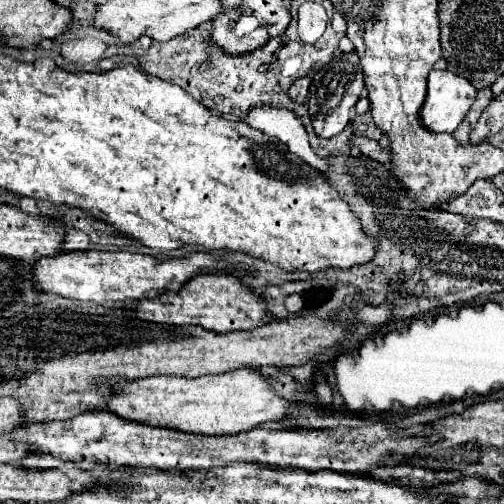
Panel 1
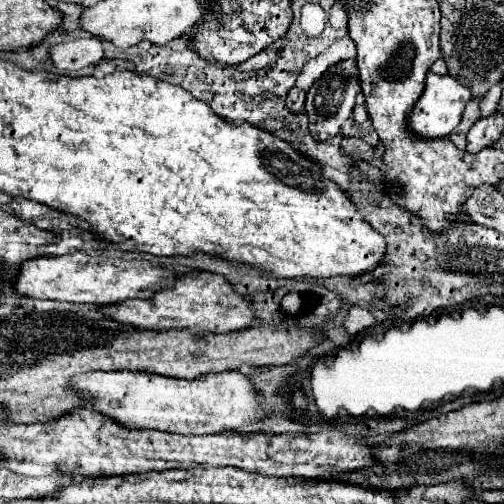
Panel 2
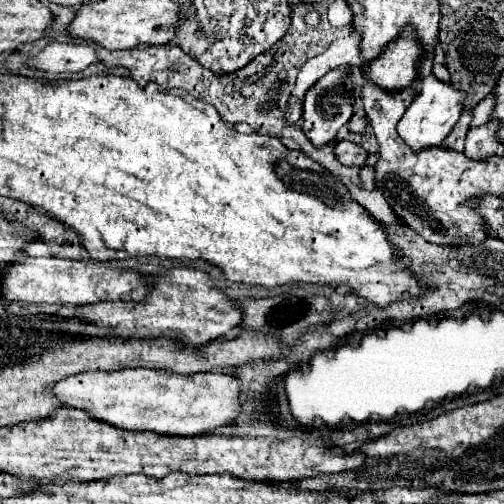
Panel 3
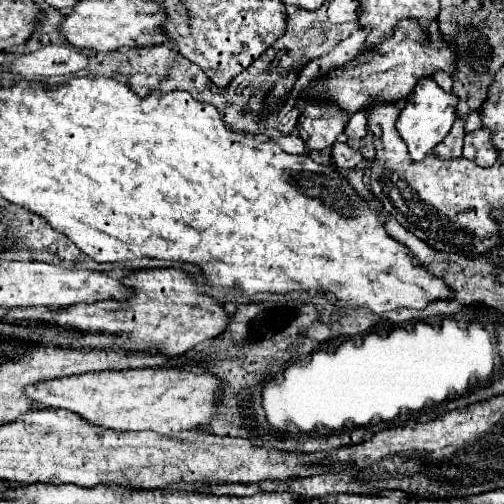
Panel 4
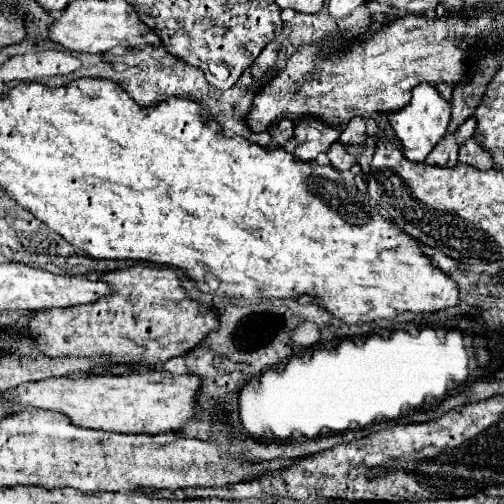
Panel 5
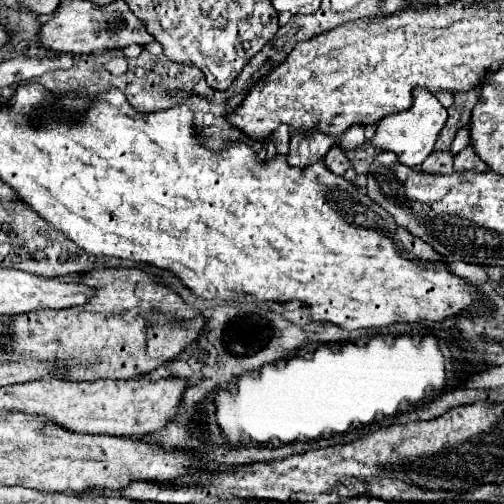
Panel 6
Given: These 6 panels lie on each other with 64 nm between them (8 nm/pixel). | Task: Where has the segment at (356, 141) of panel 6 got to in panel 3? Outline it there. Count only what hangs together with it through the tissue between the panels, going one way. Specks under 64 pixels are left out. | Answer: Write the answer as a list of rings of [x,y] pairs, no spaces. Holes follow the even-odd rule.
[[[360,104],[356,106],[354,116],[352,116],[350,122],[348,122],[348,128],[350,128],[352,132],[362,132],[362,130],[366,128],[366,112],[364,112],[364,108],[362,108]]]

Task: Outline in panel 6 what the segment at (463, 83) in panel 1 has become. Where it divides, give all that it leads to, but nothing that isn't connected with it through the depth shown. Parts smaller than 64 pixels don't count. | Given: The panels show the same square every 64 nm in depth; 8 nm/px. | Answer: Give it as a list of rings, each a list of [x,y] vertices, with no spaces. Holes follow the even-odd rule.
[[[416,88],[414,102],[408,110],[400,114],[388,114],[378,122],[378,130],[376,130],[376,136],[372,138],[372,144],[380,150],[392,150],[402,164],[416,168],[434,150],[436,138],[444,128],[446,120],[448,120],[448,110],[438,102],[438,98],[426,88]]]

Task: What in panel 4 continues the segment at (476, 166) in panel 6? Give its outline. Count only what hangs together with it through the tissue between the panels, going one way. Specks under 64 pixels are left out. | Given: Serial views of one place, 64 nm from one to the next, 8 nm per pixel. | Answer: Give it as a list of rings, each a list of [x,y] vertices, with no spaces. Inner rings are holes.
[[[478,128],[476,132],[466,134],[462,156],[476,162],[476,164],[480,164],[480,166],[492,166],[498,160],[498,152],[492,144],[490,130]]]

